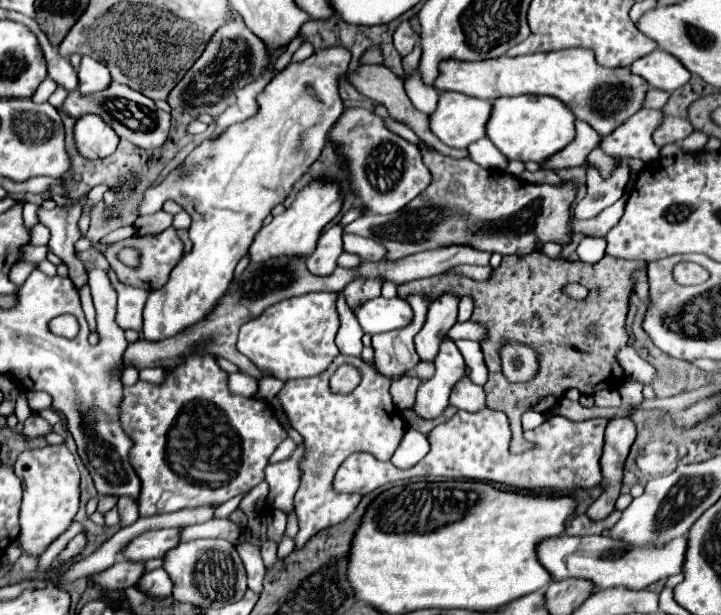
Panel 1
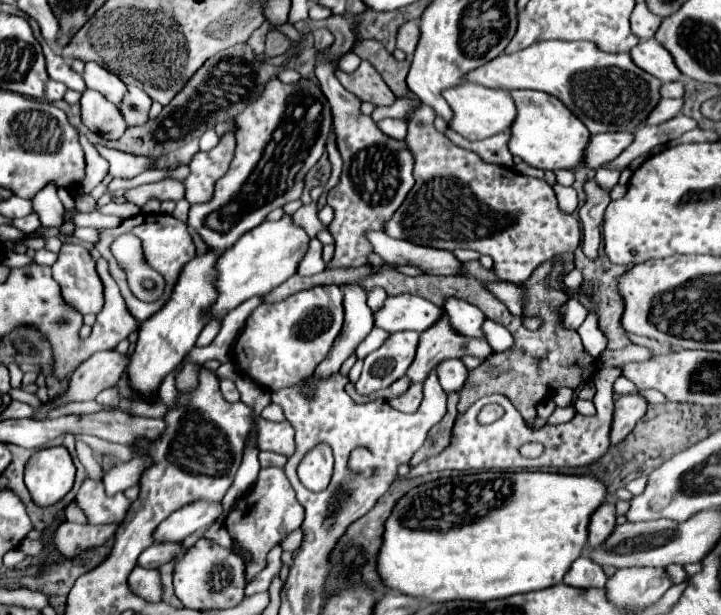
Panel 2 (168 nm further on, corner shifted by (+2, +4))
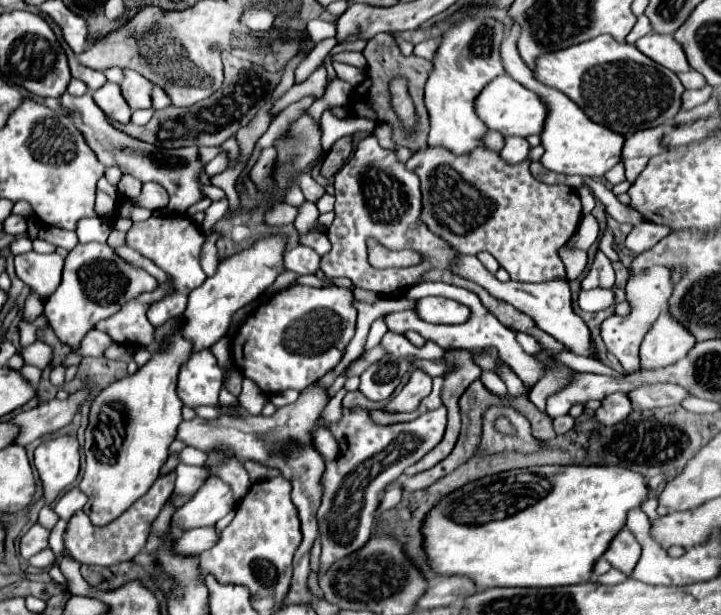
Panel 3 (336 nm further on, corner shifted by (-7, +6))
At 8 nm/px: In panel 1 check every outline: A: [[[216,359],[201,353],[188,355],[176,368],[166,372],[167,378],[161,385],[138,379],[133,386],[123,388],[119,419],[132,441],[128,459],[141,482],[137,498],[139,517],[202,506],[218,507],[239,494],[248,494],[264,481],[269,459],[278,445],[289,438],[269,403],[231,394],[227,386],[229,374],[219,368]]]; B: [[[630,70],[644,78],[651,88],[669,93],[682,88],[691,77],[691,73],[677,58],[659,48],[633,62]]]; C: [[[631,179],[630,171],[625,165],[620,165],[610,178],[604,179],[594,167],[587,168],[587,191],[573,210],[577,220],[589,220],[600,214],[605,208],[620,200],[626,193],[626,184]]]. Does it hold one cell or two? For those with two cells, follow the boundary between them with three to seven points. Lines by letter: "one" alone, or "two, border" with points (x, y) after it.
A: one
B: one
C: one

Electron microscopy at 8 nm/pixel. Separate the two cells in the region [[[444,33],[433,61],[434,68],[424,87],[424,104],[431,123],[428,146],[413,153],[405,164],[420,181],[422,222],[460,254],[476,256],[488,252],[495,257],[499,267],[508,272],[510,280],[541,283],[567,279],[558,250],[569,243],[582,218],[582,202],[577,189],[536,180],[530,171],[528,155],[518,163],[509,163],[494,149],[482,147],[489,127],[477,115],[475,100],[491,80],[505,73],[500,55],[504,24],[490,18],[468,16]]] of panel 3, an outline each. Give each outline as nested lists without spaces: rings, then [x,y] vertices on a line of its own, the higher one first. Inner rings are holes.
[[[468,16],[451,25],[444,33],[433,61],[434,68],[424,87],[424,104],[431,123],[428,145],[461,156],[482,147],[489,131],[477,115],[475,100],[491,80],[505,73],[500,55],[504,24],[490,18]]]
[[[431,147],[413,153],[405,164],[420,181],[422,193],[422,222],[440,238],[455,247],[458,253],[476,256],[488,252],[499,267],[506,270],[510,280],[541,283],[567,279],[566,268],[558,250],[569,243],[577,232],[582,218],[582,202],[577,189],[566,185],[548,185],[539,182],[530,171],[531,158],[526,155],[518,163],[509,163],[494,149],[479,147],[475,151],[456,156],[447,149]]]

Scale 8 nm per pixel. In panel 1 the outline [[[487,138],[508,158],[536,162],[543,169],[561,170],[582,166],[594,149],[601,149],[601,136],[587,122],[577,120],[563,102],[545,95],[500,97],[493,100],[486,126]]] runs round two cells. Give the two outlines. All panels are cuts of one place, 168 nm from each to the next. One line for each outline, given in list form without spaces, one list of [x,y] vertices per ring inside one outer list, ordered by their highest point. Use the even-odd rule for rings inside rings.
[[[521,95],[521,96],[507,96],[507,97],[500,97],[496,100],[493,100],[492,105],[492,113],[489,119],[489,122],[486,126],[487,129],[487,138],[490,138],[490,140],[494,143],[494,146],[500,150],[500,152],[508,158],[508,160],[521,160],[522,163],[529,162],[531,160],[532,162],[536,162],[541,165],[541,163],[546,162],[552,155],[556,154],[557,152],[560,152],[560,150],[563,150],[568,144],[573,142],[573,138],[575,137],[575,121],[577,119],[575,118],[573,112],[568,109],[568,106],[564,105],[563,102],[560,100],[557,100],[556,98],[553,98],[552,96],[545,96],[545,95]]]
[[[581,120],[575,121],[573,142],[541,163],[543,169],[561,170],[582,166],[594,149],[601,149],[601,136],[592,126]]]

